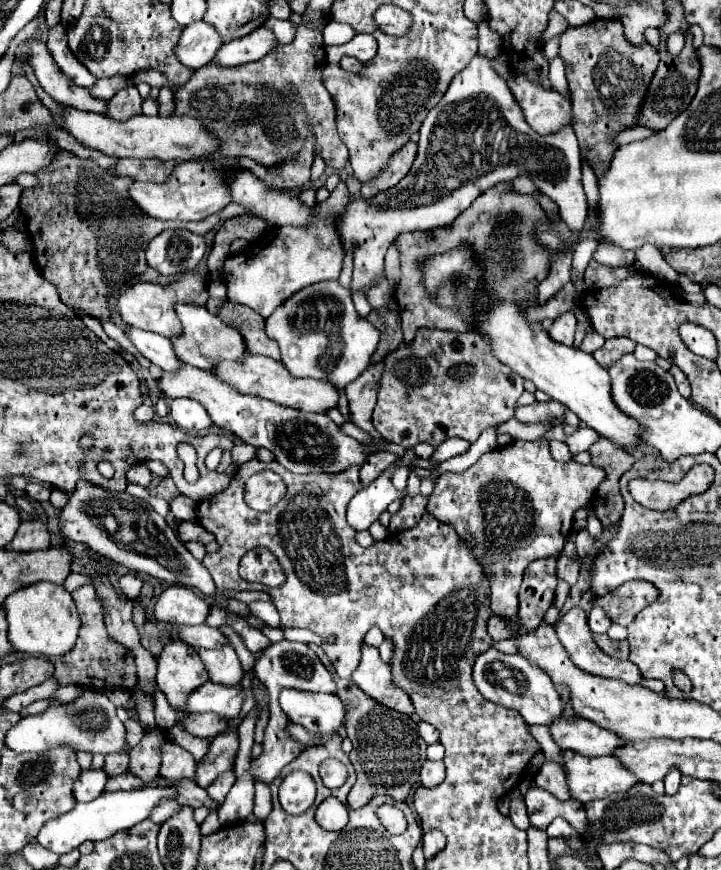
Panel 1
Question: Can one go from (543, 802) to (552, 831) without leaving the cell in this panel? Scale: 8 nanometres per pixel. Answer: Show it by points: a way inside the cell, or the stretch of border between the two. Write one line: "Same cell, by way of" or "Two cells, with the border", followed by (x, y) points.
Two cells, with the border (545, 830), (556, 817), (563, 817), (569, 820), (576, 833)

